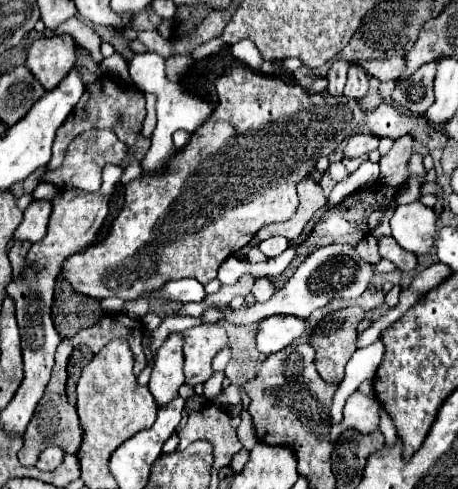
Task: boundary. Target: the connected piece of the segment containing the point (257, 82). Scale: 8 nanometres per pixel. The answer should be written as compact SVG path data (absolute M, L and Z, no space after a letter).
M234 67L218 77L216 93L218 107L208 121L196 129L192 135L194 139L174 155L168 169L158 177L142 175L126 185L124 207L106 239L62 263L60 275L76 293L92 299L120 297L122 301L128 301L140 297L144 291L158 289L158 285L172 279L194 277L206 285L216 279L218 267L232 253L246 247L264 225L288 221L296 213L296 185L308 177L314 171L316 161L330 155L356 125L368 123L370 131L378 137L398 139L400 135L406 135L416 121L424 123L424 117L416 119L400 115L390 105L380 105L372 113L364 113L360 103L350 101L348 97L330 97L326 91L308 95L296 83L288 85L278 77L260 75L248 67Z

